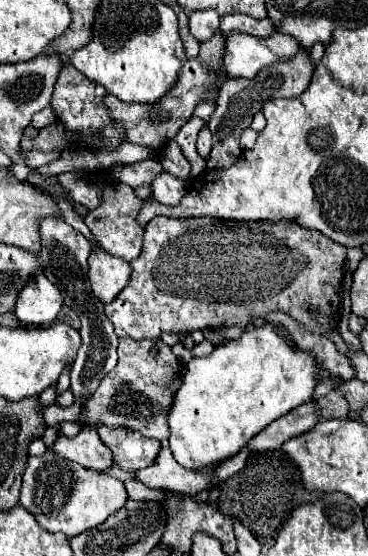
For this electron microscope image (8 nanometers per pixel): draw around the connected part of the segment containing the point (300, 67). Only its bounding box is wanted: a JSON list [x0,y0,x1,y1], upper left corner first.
[207,50,313,170]

